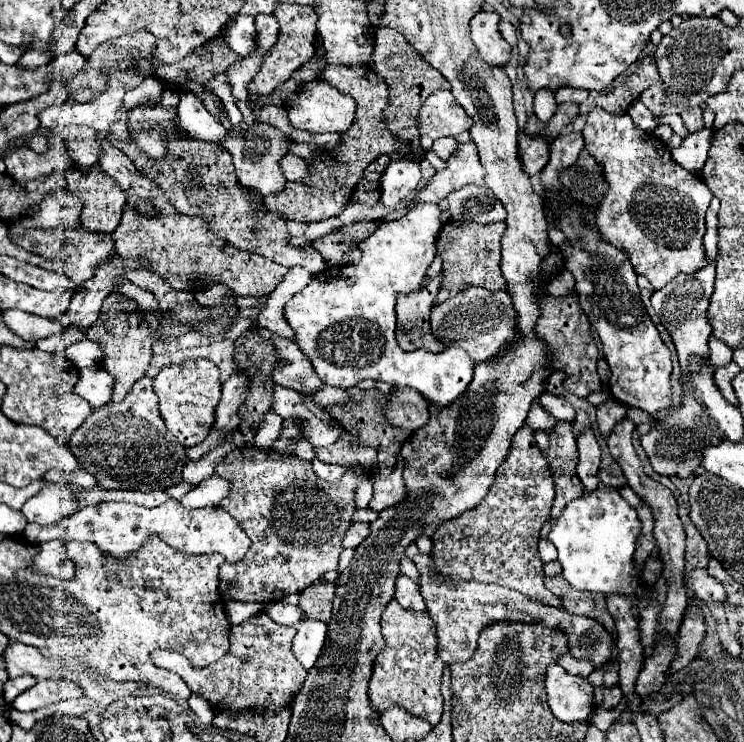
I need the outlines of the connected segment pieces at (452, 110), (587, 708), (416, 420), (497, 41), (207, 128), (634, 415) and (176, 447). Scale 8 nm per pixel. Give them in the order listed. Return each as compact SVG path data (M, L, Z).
M435 91L419 111L419 133L431 139L455 137L469 131L473 119L453 101L451 91Z
M559 663L547 668L545 688L552 713L564 723L587 721L595 709L591 683L581 675L567 673Z
M393 389L389 407L385 407L385 417L395 427L415 431L429 421L429 401L415 389Z
M479 11L471 19L471 39L473 39L475 47L479 49L481 57L489 65L503 67L503 65L507 65L507 61L511 57L511 45L501 37L497 23L499 23L497 13Z
M181 93L177 127L183 133L207 143L221 143L221 139L227 135L227 129L205 109L201 97L195 93Z
M630 407L630 414L627 414L627 418L630 418L635 423L635 425L645 423L646 421L652 426L654 425L653 418L648 413L639 408Z
M149 377L137 379L123 401L95 409L73 437L59 437L57 441L69 445L71 453L81 461L81 467L89 471L103 489L167 489L183 481L183 467L189 463L185 447L169 433L159 415L157 395L151 389Z

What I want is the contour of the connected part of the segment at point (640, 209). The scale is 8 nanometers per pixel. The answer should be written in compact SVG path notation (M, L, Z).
M593 107L587 125L583 129L585 137L585 149L599 165L603 165L603 177L609 185L605 191L595 223L601 229L601 235L613 243L615 247L623 249L629 255L629 261L637 275L643 275L649 279L649 283L655 289L663 289L669 281L673 281L681 273L695 273L705 267L705 211L713 199L713 193L707 189L707 185L697 179L695 175L687 173L679 165L671 161L669 149L659 143L659 139L651 133L645 133L633 125L631 117L627 113L623 115L611 115L601 107Z

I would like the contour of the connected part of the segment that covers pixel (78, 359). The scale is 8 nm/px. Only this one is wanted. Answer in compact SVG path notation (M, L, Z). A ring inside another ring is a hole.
M83 339L79 343L69 345L67 351L65 351L65 357L71 359L79 369L83 369L83 367L89 367L89 365L99 363L103 359L103 353L101 353L101 349L97 347L95 341Z

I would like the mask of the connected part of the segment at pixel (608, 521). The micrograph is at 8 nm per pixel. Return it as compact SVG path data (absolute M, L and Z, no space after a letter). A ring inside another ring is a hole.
M595 489L571 501L551 523L549 539L559 551L563 577L579 591L633 595L633 599L653 599L643 595L645 587L633 563L635 543L641 531L635 509L623 501L617 489Z

